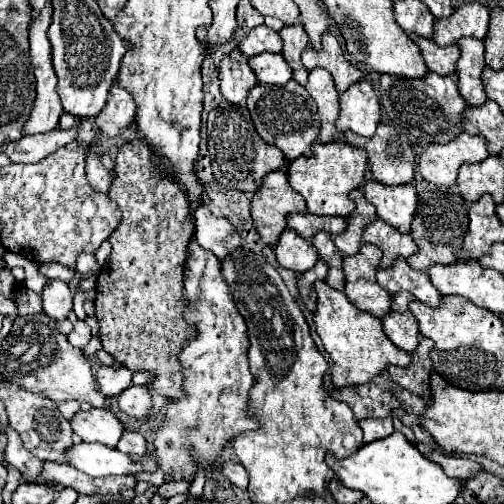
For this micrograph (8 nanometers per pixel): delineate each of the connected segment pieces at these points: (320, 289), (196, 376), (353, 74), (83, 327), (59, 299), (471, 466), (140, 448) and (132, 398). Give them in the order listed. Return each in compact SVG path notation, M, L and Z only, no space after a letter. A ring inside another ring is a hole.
M315 282L315 290L317 290L317 310L315 310L317 334L327 354L331 356L333 364L337 366L335 370L339 370L331 374L335 388L365 384L375 376L383 374L389 366L401 366L401 368L409 366L411 356L405 350L397 348L385 336L379 318L365 314L363 310L357 310L353 302L349 302L345 292L333 290L327 282Z
M195 240L189 242L189 252L193 256L183 268L185 298L189 300L185 318L197 326L197 338L193 338L189 346L179 352L185 392L189 396L169 406L165 422L155 438L155 448L165 474L173 480L191 482L197 472L195 464L201 468L215 468L223 446L239 432L257 430L259 422L249 416L249 390L253 388L255 378L249 372L247 362L249 338L245 320L241 318L225 280L221 280L219 258L213 252L203 250ZM189 448L195 448L197 454L187 452Z
M329 32L323 36L323 50L307 48L301 54L301 60L303 60L303 66L307 70L313 70L313 68L325 68L325 70L329 70L339 92L345 92L349 86L353 86L355 82L359 82L363 78L363 72L359 68L355 68L345 58L341 44Z
M77 320L73 332L67 336L67 340L69 340L73 346L77 346L77 348L85 348L85 346L89 344L89 340L91 340L91 328L87 326L87 322Z
M49 280L49 284L41 292L43 312L51 320L65 320L67 314L73 310L73 294L69 286L61 280Z
M431 452L431 456L429 456L433 462L437 462L439 466L443 466L443 472L447 474L447 476L455 476L455 478L469 478L475 470L481 470L481 466L479 464L475 464L475 462L471 462L469 458L461 458L461 456L445 456L445 454L441 454L441 452Z
M125 430L125 434L121 436L121 442L117 444L117 448L125 454L137 454L139 456L144 455L147 451L145 439L133 430Z
M129 386L119 394L119 406L125 410L129 416L143 418L151 410L151 394L145 386Z

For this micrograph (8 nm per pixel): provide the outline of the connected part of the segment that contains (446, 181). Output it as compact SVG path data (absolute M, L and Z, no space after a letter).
M463 132L449 144L429 146L421 154L419 174L435 186L453 186L457 182L459 166L483 162L487 156L489 152L483 138Z

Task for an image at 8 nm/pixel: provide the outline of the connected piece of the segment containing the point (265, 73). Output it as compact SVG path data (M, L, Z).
M267 52L267 54L253 56L253 58L249 58L249 66L253 68L253 72L261 84L283 86L285 82L289 82L293 78L289 64L285 62L285 58L281 54Z

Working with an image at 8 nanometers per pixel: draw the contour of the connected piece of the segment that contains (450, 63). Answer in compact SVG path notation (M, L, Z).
M411 36L411 38L421 48L425 64L429 66L431 72L435 72L439 76L449 76L449 74L457 72L457 58L461 56L457 46L441 48L429 38L421 38L421 36Z

